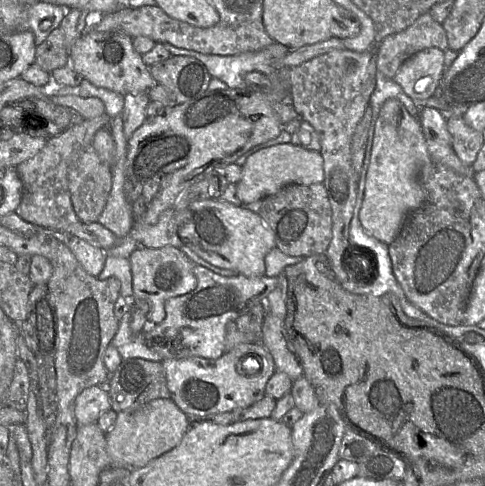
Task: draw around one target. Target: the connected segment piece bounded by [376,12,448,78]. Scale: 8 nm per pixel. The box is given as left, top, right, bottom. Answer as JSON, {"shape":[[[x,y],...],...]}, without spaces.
{"shape":[[[426,12],[405,30],[382,40],[376,54],[377,71],[393,78],[405,60],[432,47],[444,52],[448,49],[448,40],[442,24]]]}

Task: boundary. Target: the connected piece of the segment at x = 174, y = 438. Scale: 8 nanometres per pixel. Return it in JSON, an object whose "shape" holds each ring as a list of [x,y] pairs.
{"shape":[[[171,398],[156,399],[136,410],[117,413],[114,426],[106,433],[110,466],[136,469],[176,447],[190,427],[188,416]]]}

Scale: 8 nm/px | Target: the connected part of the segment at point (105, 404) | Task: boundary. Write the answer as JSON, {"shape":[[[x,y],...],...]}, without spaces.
{"shape":[[[108,383],[84,389],[74,402],[74,413],[78,426],[97,423],[99,416],[111,409]]]}

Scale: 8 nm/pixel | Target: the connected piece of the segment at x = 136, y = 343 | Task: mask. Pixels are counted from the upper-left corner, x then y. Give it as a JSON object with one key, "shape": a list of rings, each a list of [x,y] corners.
{"shape":[[[130,312],[119,321],[118,330],[110,342],[119,352],[123,360],[142,358],[149,361],[163,361],[161,356],[149,349],[143,333],[133,334],[130,329]]]}

